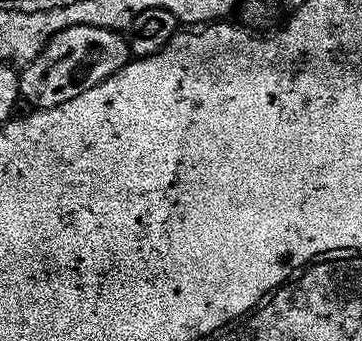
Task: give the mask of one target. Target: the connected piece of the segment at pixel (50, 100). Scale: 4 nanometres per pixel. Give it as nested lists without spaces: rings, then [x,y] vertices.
[[[95,26],[69,27],[53,36],[38,56],[24,68],[20,81],[21,99],[24,102],[27,101],[31,105],[30,108],[34,110],[46,111],[51,108],[58,108],[59,105],[67,104],[87,90],[93,89],[103,80],[110,79],[120,72],[130,62],[130,59],[129,44],[126,38],[116,30]]]

